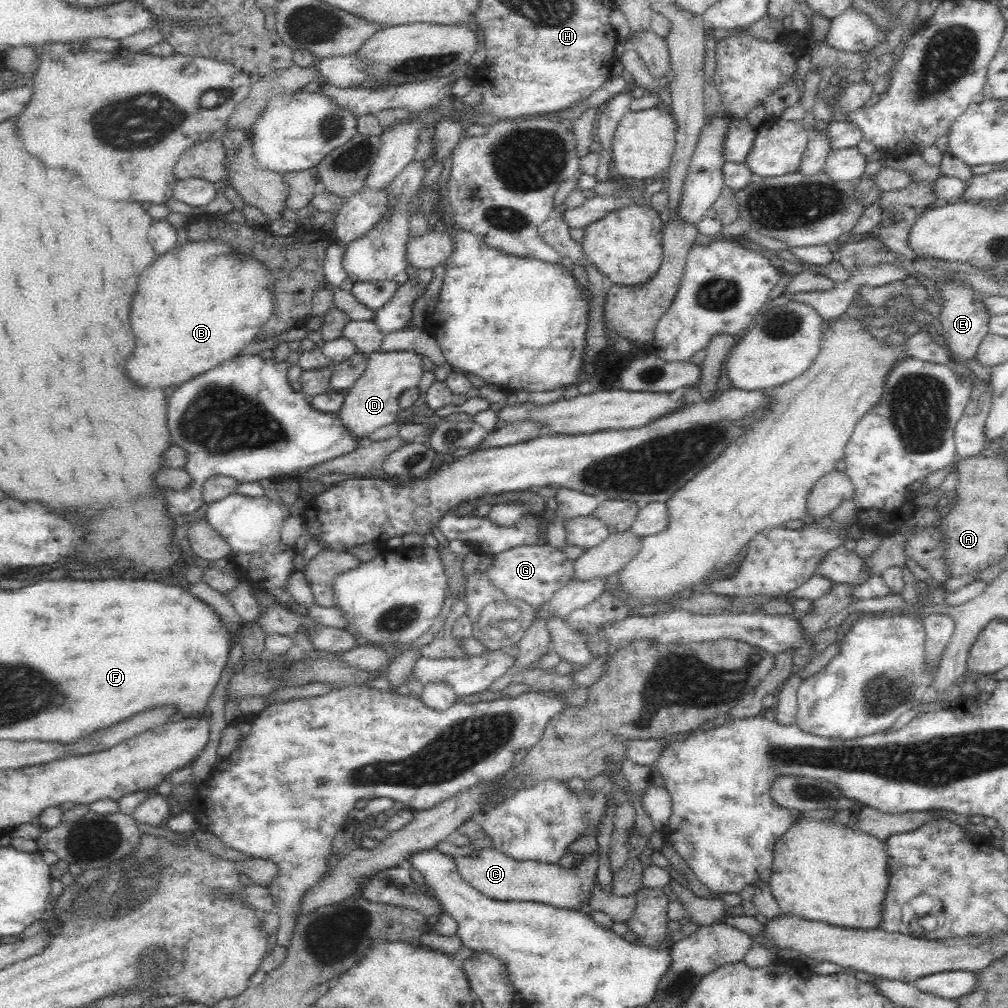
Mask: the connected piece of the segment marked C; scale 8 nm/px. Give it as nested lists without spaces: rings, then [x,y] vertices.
[[[476,848],[469,855],[455,858],[455,863],[462,880],[478,890],[480,895],[492,900],[534,901],[558,908],[577,910],[581,902],[588,904],[597,881],[598,859],[598,854],[585,855],[579,865],[567,869],[559,863],[518,861],[494,848]]]

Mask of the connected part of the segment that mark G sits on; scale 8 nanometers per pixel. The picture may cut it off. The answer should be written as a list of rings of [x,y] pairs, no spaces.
[[[548,543],[542,546],[520,546],[502,554],[492,555],[492,566],[487,570],[489,581],[499,588],[512,602],[523,600],[535,609],[545,605],[553,596],[573,578],[573,560],[561,550]]]

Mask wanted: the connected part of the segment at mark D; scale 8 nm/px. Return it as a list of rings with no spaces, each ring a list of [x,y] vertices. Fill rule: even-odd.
[[[372,352],[368,353],[368,366],[358,380],[346,391],[344,404],[339,409],[340,421],[355,438],[367,438],[378,428],[392,424],[401,411],[398,397],[408,389],[417,387],[424,374],[421,356],[414,352]]]

